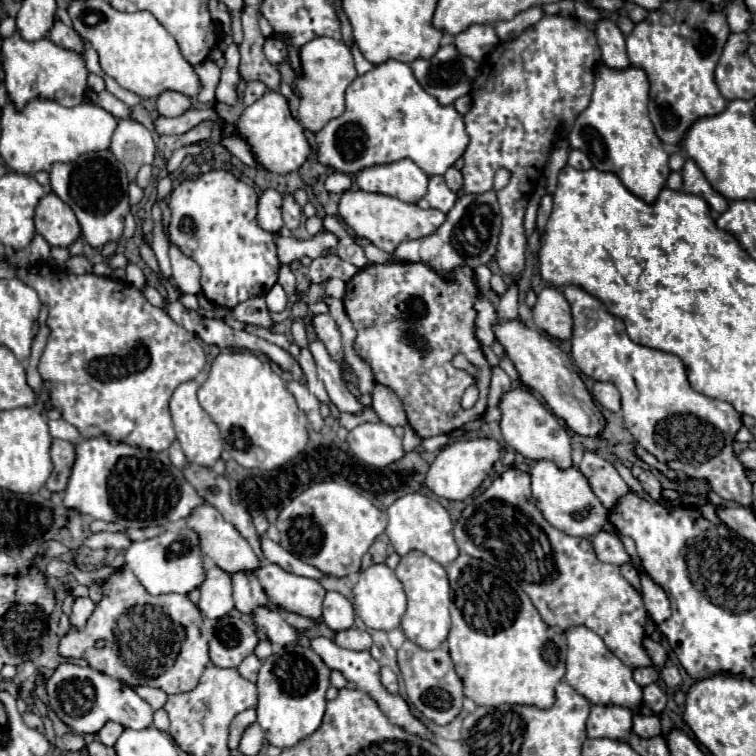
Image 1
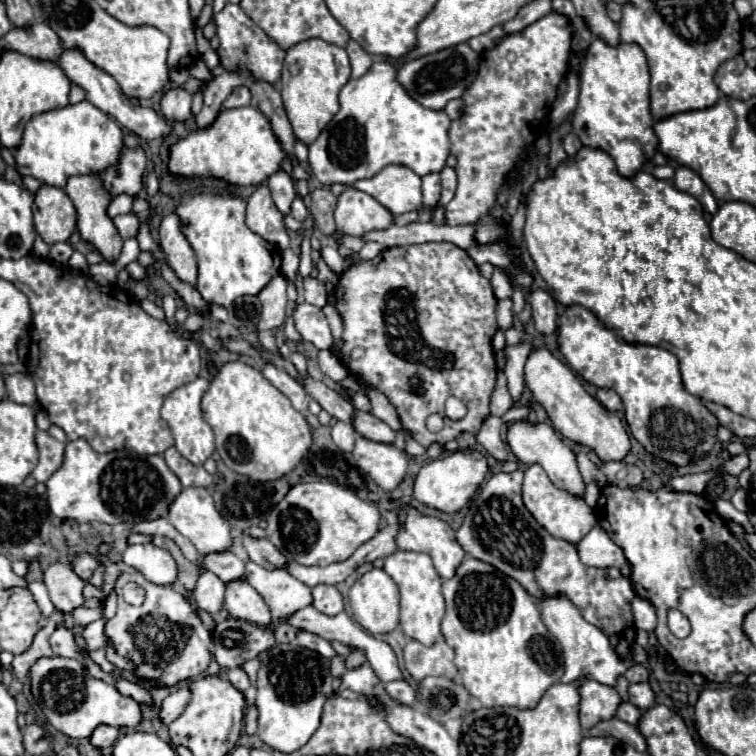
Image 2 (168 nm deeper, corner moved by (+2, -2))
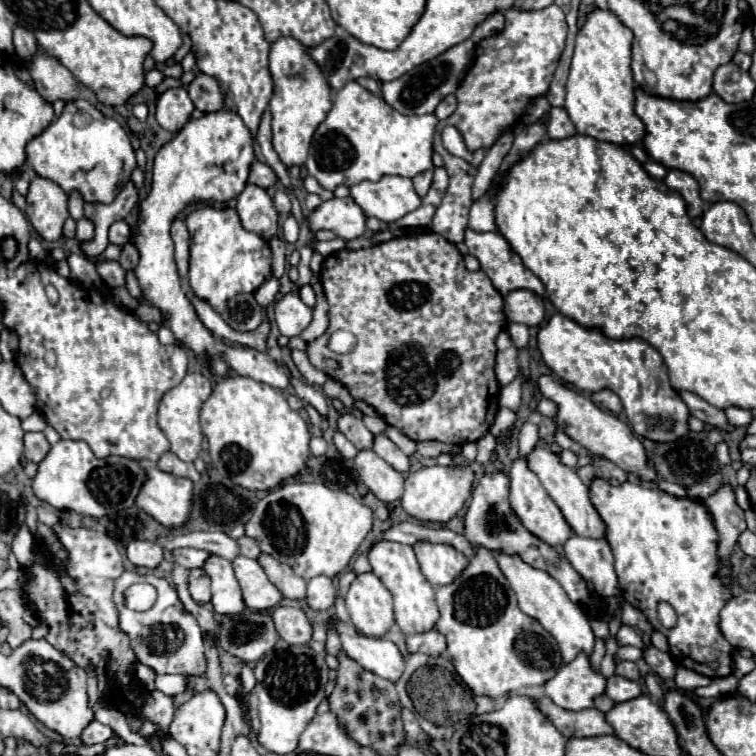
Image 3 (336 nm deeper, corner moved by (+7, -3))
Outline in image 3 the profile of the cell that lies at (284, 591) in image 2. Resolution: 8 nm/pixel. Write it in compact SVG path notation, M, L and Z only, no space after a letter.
M237 556L233 560L235 578L243 592L243 602L251 610L267 610L275 608L281 602L281 592L269 582L265 570L257 560Z

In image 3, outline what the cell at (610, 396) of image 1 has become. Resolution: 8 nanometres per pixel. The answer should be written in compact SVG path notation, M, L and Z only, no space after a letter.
M601 390L601 392L595 392L595 394L591 394L591 400L593 400L597 406L601 406L601 408L611 410L613 414L619 414L619 412L623 410L619 396L617 396L615 392L611 392L611 390Z

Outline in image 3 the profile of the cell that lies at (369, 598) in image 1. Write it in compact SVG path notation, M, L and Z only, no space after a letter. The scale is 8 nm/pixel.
M371 572L359 574L351 582L345 604L351 622L365 636L383 636L395 626L391 592Z

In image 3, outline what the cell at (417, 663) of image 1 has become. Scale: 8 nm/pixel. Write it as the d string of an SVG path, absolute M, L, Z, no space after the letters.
M429 630L429 632L421 632L421 634L409 634L407 636L407 650L439 656L445 650L445 636L439 634L437 630Z

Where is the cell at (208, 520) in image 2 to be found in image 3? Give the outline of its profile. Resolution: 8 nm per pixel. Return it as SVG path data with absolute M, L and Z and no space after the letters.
M145 468L145 486L137 494L137 506L151 514L167 528L181 526L189 520L193 484L159 468Z

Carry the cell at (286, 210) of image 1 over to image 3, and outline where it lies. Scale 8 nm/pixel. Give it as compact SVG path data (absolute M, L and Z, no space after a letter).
M255 160L251 164L251 172L249 172L249 182L257 184L261 188L269 188L269 186L277 186L277 178L275 172L261 160Z

